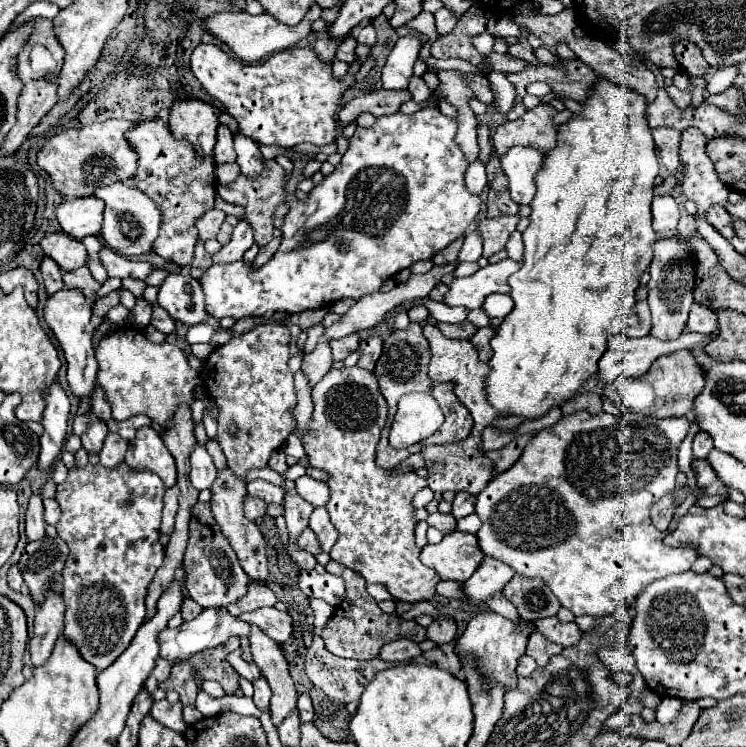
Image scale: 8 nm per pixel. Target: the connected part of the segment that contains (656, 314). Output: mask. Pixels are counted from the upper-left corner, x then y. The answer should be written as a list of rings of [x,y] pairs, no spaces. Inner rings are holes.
[[[682,236],[658,238],[652,250],[654,250],[654,260],[648,268],[650,272],[648,306],[652,312],[650,336],[658,340],[676,340],[686,330],[688,312],[690,312],[690,306],[694,304],[694,288],[696,288],[694,266],[698,266],[698,260],[690,252],[690,242]]]

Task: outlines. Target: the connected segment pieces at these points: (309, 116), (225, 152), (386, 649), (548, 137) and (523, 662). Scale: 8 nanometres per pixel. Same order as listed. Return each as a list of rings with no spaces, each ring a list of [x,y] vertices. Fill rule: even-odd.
[[[200,44],[192,52],[190,66],[202,88],[238,120],[242,134],[260,144],[284,148],[302,142],[326,146],[334,140],[340,96],[354,82],[354,74],[358,72],[358,66],[350,64],[348,74],[336,80],[330,66],[322,64],[312,50],[296,46],[268,56],[262,64],[244,64],[216,44]]]
[[[220,124],[218,126],[218,142],[216,142],[216,148],[214,148],[214,160],[218,164],[220,162],[234,162],[236,160],[232,140],[234,140],[234,134],[224,124]]]
[[[394,640],[394,642],[388,642],[382,646],[380,650],[380,658],[386,660],[386,662],[392,662],[392,664],[398,664],[398,662],[408,662],[412,660],[414,656],[418,656],[422,650],[418,648],[416,642],[412,640]]]
[[[538,104],[532,110],[526,110],[524,116],[512,122],[504,122],[496,128],[492,136],[492,146],[496,148],[498,158],[506,154],[506,150],[514,146],[526,146],[542,150],[544,154],[554,150],[558,140],[558,124],[552,118],[558,114],[556,108],[550,104]]]
[[[522,656],[518,660],[518,668],[516,668],[518,676],[530,676],[534,670],[536,670],[536,662],[530,656]]]

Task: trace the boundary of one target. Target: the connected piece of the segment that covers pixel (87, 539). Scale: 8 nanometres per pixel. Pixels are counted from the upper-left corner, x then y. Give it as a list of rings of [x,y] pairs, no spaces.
[[[88,464],[86,468],[74,466],[68,472],[68,480],[58,486],[56,500],[62,508],[62,518],[56,524],[56,530],[70,548],[70,556],[62,570],[62,598],[66,604],[64,636],[74,642],[80,656],[94,664],[96,670],[108,668],[128,648],[130,640],[146,618],[146,592],[164,558],[164,548],[158,540],[162,496],[164,484],[156,474],[134,472],[126,464],[120,464],[114,470],[106,470],[100,464]]]

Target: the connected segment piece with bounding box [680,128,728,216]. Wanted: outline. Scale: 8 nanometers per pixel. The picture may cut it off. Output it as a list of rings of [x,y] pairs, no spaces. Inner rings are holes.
[[[686,128],[682,132],[682,142],[680,142],[680,162],[682,164],[688,164],[686,170],[680,168],[680,172],[684,174],[684,180],[682,180],[682,192],[694,200],[698,204],[698,214],[704,216],[706,210],[716,204],[716,202],[726,202],[728,204],[728,188],[720,182],[708,154],[706,154],[706,136],[698,130],[698,128]]]

